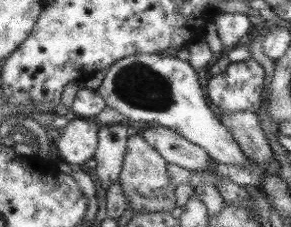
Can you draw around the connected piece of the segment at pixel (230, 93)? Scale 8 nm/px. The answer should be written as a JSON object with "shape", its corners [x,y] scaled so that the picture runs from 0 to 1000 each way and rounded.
{"shape":[[[869,260],[790,278],[766,317],[715,339],[711,436],[759,493],[887,489],[911,313]]]}

